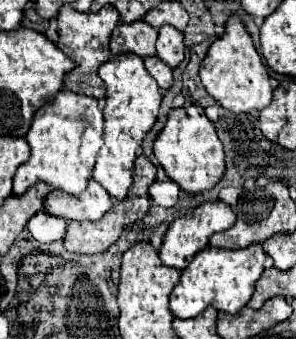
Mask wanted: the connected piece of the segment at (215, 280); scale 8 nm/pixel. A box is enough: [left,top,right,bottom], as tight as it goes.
[170,246,266,318]

